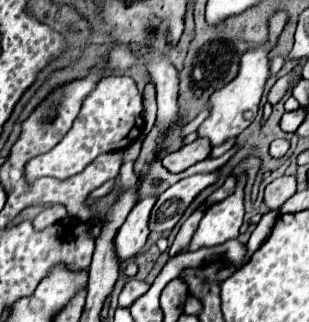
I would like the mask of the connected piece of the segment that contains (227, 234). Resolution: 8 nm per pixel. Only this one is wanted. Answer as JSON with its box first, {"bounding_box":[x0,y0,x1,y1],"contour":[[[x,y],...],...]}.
{"bounding_box":[189,180,245,250],"contour":[[[239,180],[235,194],[231,194],[223,202],[207,208],[197,232],[193,234],[189,250],[219,246],[219,244],[225,244],[227,240],[237,238],[239,228],[243,224],[243,214],[245,214],[245,210],[243,210],[243,180]]]}

